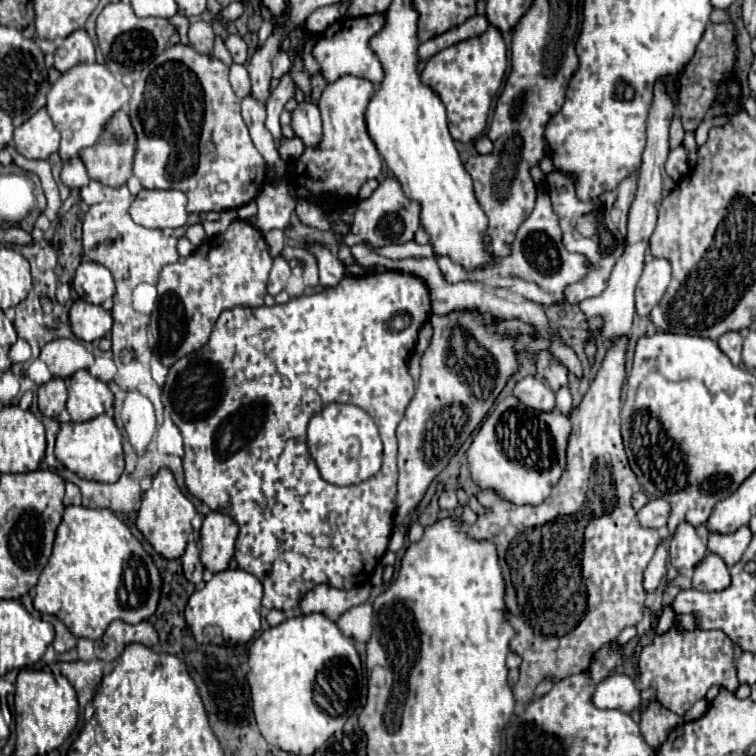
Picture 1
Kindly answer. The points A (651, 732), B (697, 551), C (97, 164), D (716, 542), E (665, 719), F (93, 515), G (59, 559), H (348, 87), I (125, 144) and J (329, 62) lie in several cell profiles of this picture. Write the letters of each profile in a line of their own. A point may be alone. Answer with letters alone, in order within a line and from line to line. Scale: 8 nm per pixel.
A E
B
C I
D
F G
H
J

